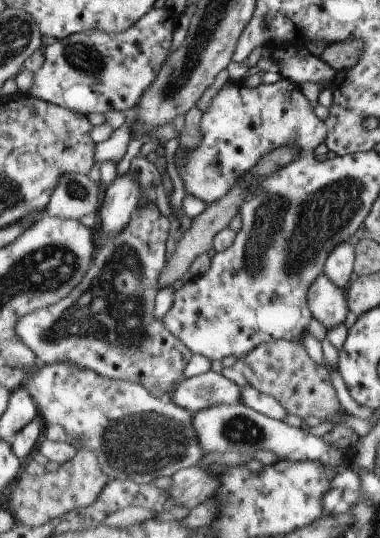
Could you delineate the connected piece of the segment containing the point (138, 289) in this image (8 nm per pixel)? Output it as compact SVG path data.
M155 200L146 206L139 206L136 209L136 213L131 218L131 221L129 221L115 237L99 245L95 257L96 260L93 261L84 281L81 282L71 294L60 302L27 314L24 318L19 320L16 327L19 339L23 340L34 351L35 357L44 361L45 365L51 365L55 362L77 364L80 368L96 371L99 375L109 379L125 380L143 385L150 391L153 385L158 385L163 389L167 389L169 386L173 386L173 383L182 382L186 378L185 369L187 369L187 365L189 365L189 359L191 359L193 352L185 345L184 341L181 341L179 336L173 335L173 332L167 329L163 320L156 316L156 297L161 289L160 277L161 274L164 274L164 269L169 263L167 241L169 241L169 235L171 235L171 221L171 217L165 217L165 215L161 213L161 209L159 209L159 205L155 203Z

